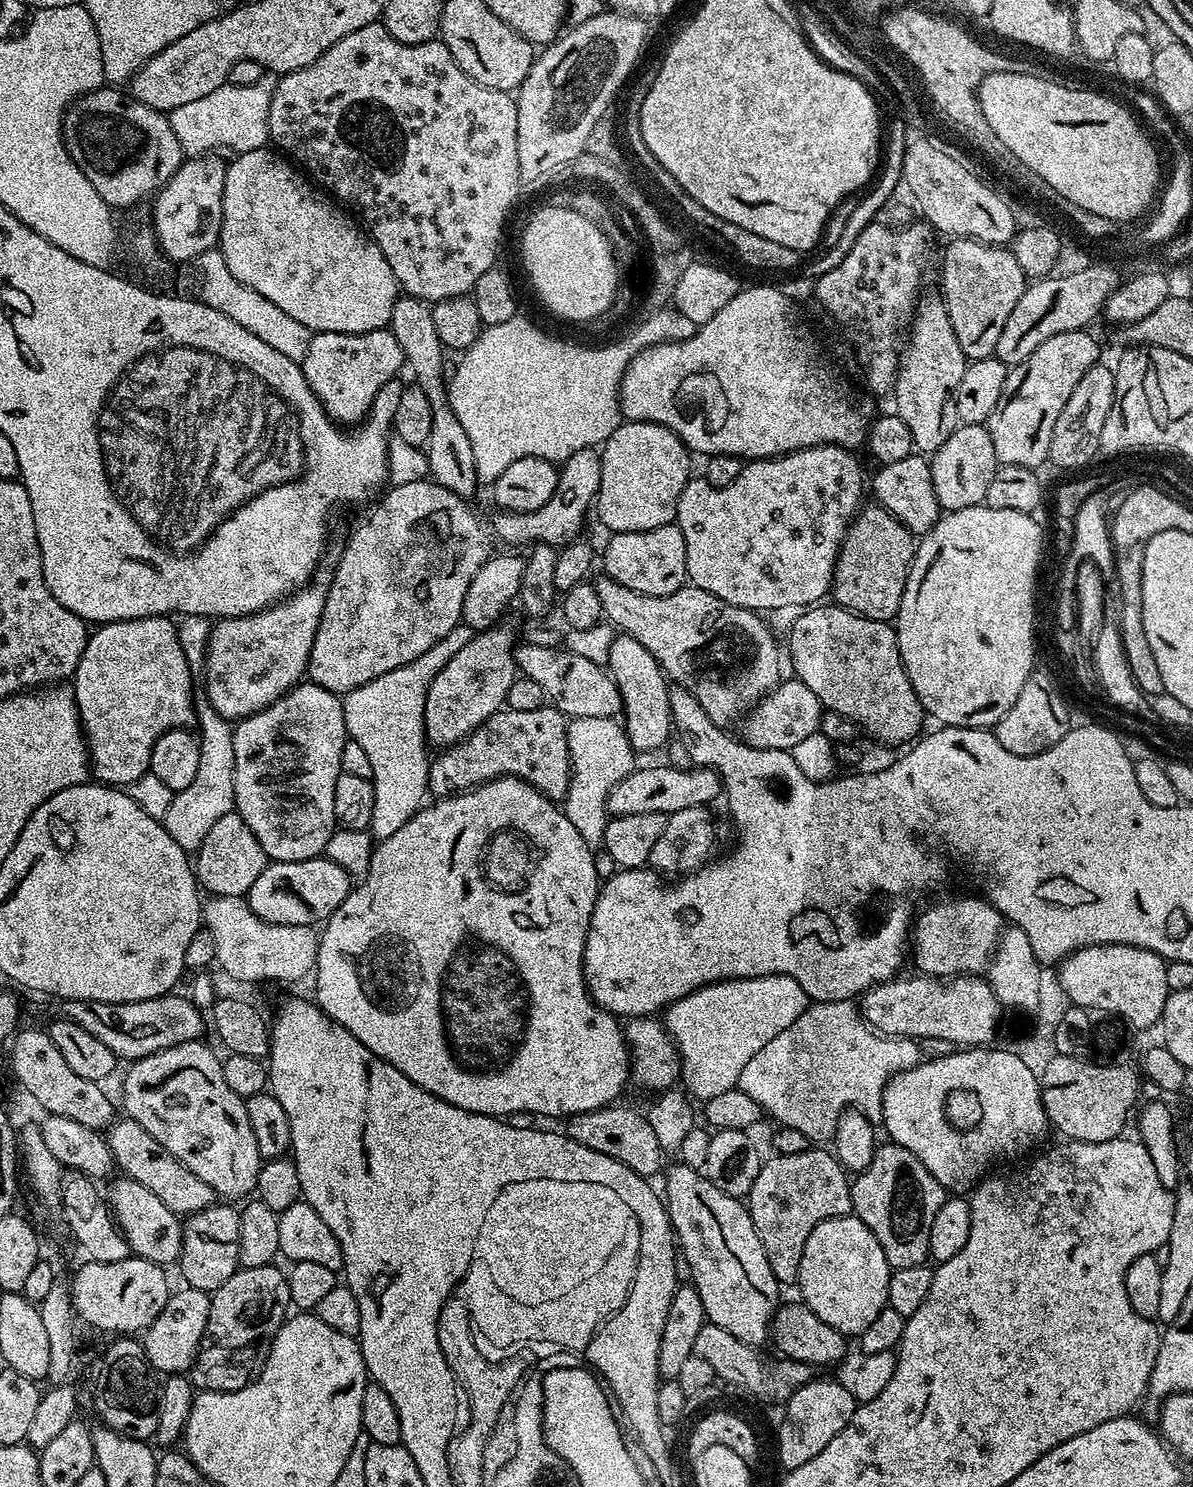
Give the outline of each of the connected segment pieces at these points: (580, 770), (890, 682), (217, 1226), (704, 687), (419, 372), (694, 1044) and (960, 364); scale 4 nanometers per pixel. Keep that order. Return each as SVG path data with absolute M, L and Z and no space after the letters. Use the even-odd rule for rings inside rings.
M578 717L567 725L568 758L571 761L571 782L562 798L564 813L574 825L574 830L590 846L599 845L604 838L609 821L607 811L609 792L635 771L636 751L630 744L623 727L614 726L612 718Z
M812 606L801 611L788 632L788 652L792 655L795 679L801 680L820 699L827 711L837 712L855 722L857 729L884 744L904 744L921 735L926 713L910 686L910 678L898 650L896 629L887 620L871 620L847 608Z
M227 1203L195 1212L183 1221L184 1241L178 1261L178 1269L184 1275L183 1283L209 1294L219 1293L220 1287L240 1268L240 1247L238 1246L239 1211Z
M597 576L594 587L603 619L613 629L637 639L654 656L667 679L694 697L698 706L706 710L710 722L719 728L732 726L728 724L735 722L736 715L738 720L741 713L781 683L780 652L771 632L753 609L730 606L730 602L722 602L722 598L714 598L714 594L706 594L701 588L685 586L674 594L647 596L614 582L609 576Z
M407 294L401 295L396 299L392 308L388 328L402 346L405 365L414 374L415 385L426 396L428 407L431 410L430 438L424 447L424 454L426 454L428 468L431 472L429 475L435 483L449 489L456 484L456 476L458 476L456 466L460 466L468 458L468 450L466 450L466 454L460 454L460 450L454 450L454 448L469 448L470 440L466 437L461 422L448 402L446 372L444 376L446 352L438 334L435 333L431 307L423 300L414 299Z
M755 976L741 980L726 980L718 984L706 984L694 990L689 996L676 1000L668 1005L662 1016L662 1023L676 1046L680 1059L679 1079L684 1082L687 1095L707 1102L718 1098L718 1094L726 1094L740 1083L742 1070L746 1070L746 1062L754 1058L771 1042L786 1026L793 1024L809 1006L806 990L794 982L789 976Z
M939 299L923 300L915 305L910 333L898 356L890 397L894 400L895 415L910 428L913 445L931 454L958 427L953 390L965 374L968 359L962 354L943 303ZM912 344L916 344L916 356L912 356ZM924 364L928 364L928 368L924 368Z

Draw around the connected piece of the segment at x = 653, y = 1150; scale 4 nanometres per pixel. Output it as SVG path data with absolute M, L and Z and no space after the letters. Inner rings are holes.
M609 1106L593 1112L583 1112L567 1121L566 1134L574 1142L586 1146L590 1150L598 1150L598 1154L606 1154L634 1170L638 1175L652 1178L660 1168L662 1153L657 1135L650 1126L647 1115L643 1111L635 1112L632 1108Z

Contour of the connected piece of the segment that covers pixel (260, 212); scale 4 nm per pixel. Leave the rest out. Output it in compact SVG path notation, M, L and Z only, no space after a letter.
M265 146L260 149L250 150L249 152L242 152L235 158L237 160L233 164L229 163L227 165L228 173L226 174L226 182L224 183L224 213L222 214L222 230L220 231L220 243L218 245L223 257L226 258L226 264L229 266L234 278L237 278L243 285L250 286L258 294L262 294L274 306L281 307L286 314L290 315L290 318L297 319L298 322L309 328L309 331L356 333L356 302L368 302L368 300L366 300L364 280L350 280L348 221L352 219L352 216L343 207L332 201L329 195L322 191L315 183L305 179L279 151L273 150L271 147Z

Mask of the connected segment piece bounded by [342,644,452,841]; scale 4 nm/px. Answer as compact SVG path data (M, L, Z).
M440 644L440 648L430 646L430 650L414 658L414 662L398 666L398 670L390 670L390 674L382 674L343 697L347 739L358 742L370 757L374 814L368 828L377 841L402 830L425 803L430 752L427 752L424 735L424 707L428 688L438 670L446 666L444 656L448 656L448 652L452 652L452 648L444 648L444 644Z

